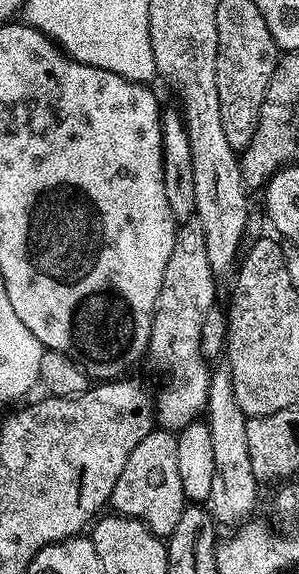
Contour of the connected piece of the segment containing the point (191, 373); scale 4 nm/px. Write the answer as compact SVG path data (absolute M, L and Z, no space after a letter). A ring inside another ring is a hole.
M195 217L183 220L176 228L174 253L170 253L166 277L162 277L146 352L149 360L152 358L156 363L164 363L168 370L168 380L154 399L154 419L163 430L181 431L201 418L208 406L213 368L203 357L202 325L206 313L217 302L216 283L218 276L212 272L206 258L206 229L202 229L202 221Z

